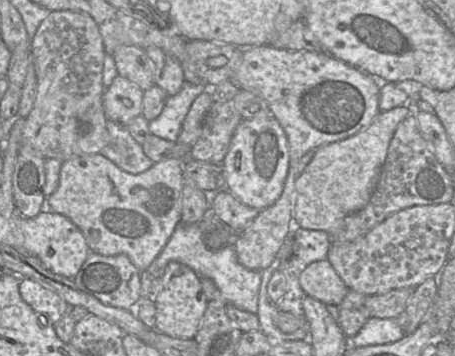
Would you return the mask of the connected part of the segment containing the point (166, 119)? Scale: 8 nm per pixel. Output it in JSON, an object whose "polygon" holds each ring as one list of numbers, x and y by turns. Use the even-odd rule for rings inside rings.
{"polygon":[[184,82,181,90,167,98,158,117,149,121,151,134,162,139,176,142,186,115,198,95,205,91,205,84]]}

